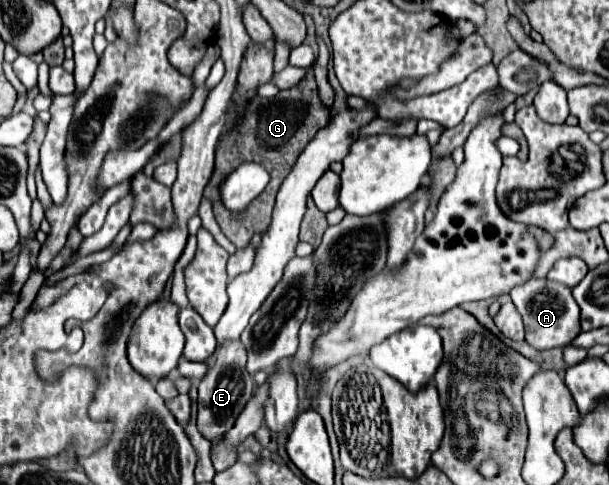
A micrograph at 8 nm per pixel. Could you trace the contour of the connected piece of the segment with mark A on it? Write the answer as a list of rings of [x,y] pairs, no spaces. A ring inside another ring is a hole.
[[[531,277],[527,283],[515,287],[509,295],[511,295],[517,311],[523,317],[525,341],[529,345],[533,345],[535,349],[561,347],[563,343],[569,343],[571,339],[575,339],[575,335],[581,333],[581,327],[579,327],[579,305],[575,303],[569,287],[565,287],[565,285],[557,283],[557,281]]]

